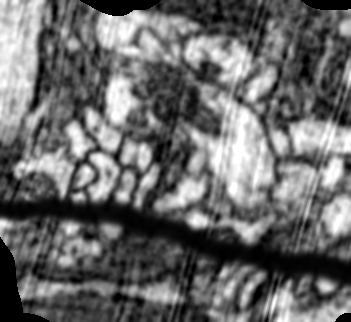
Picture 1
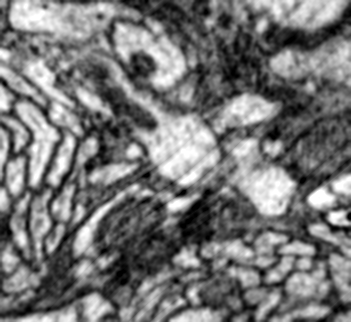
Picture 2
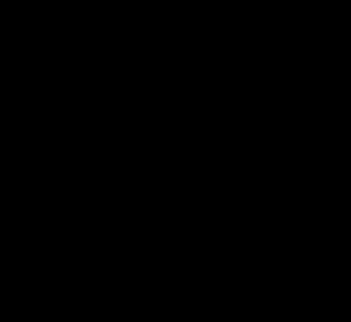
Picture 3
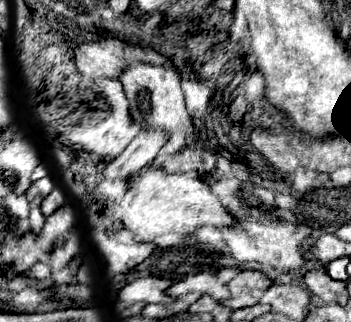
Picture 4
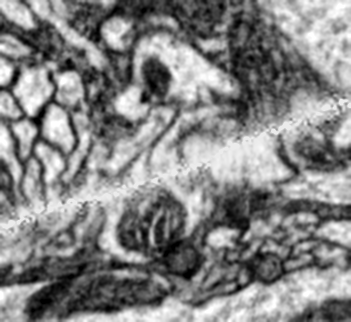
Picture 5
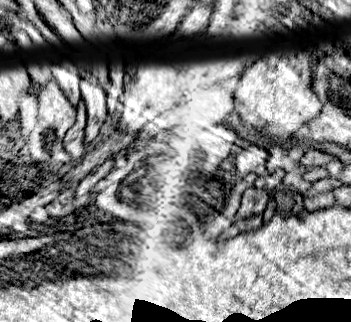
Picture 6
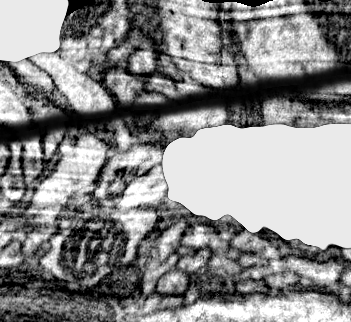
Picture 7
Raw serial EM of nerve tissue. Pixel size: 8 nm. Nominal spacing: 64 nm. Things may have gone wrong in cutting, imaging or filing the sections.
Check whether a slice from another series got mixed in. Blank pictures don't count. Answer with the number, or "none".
none

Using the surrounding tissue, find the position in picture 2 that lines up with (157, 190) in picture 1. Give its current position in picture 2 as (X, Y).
(95, 160)

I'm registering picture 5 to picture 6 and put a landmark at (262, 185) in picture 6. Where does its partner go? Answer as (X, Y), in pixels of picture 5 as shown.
(235, 258)

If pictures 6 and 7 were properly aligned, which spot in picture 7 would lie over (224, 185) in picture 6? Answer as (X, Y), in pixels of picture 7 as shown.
(139, 270)

